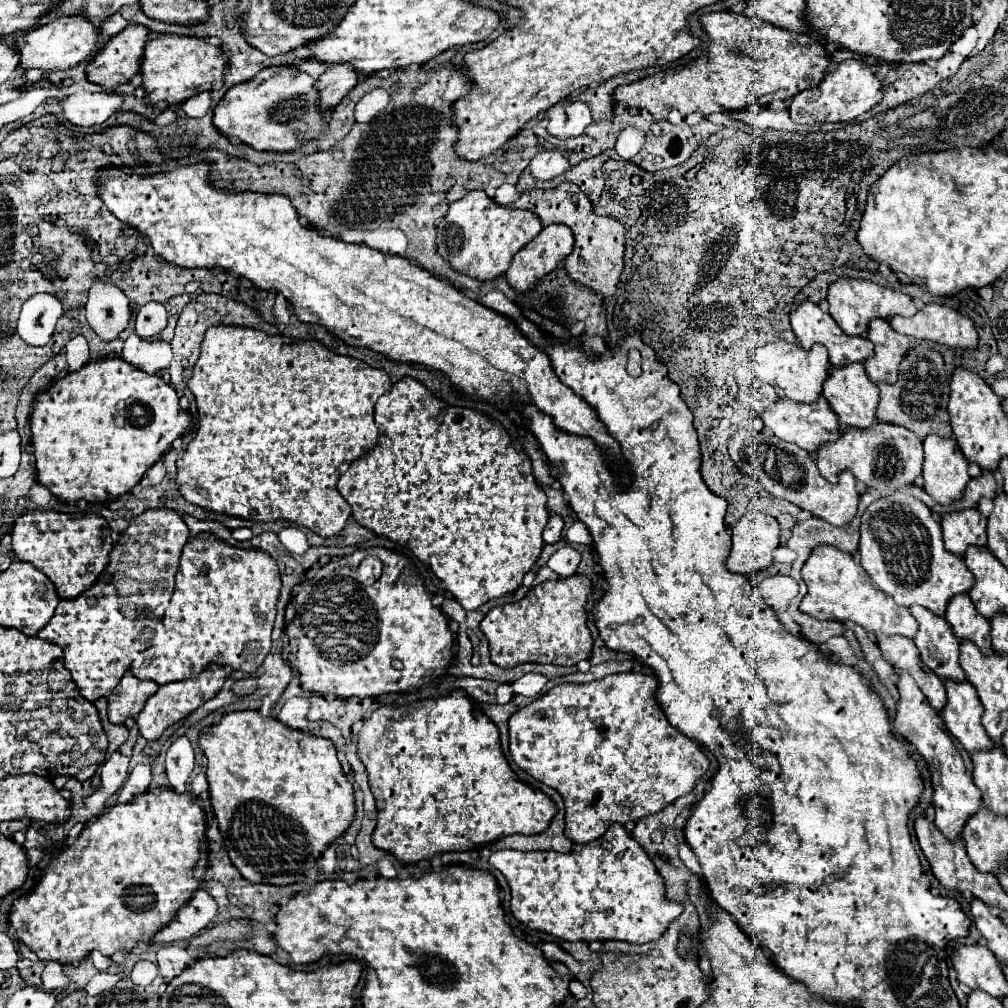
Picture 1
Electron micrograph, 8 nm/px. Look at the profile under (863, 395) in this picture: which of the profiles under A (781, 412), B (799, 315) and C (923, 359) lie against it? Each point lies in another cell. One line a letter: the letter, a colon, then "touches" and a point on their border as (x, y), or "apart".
A: touches (832, 410)
B: touches (848, 364)
C: touches (877, 402)

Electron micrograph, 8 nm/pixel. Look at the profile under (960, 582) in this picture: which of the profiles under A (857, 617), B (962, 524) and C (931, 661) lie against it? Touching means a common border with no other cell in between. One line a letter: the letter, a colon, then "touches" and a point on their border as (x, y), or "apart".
A: touches (878, 587)
B: touches (944, 545)
C: touches (927, 609)

